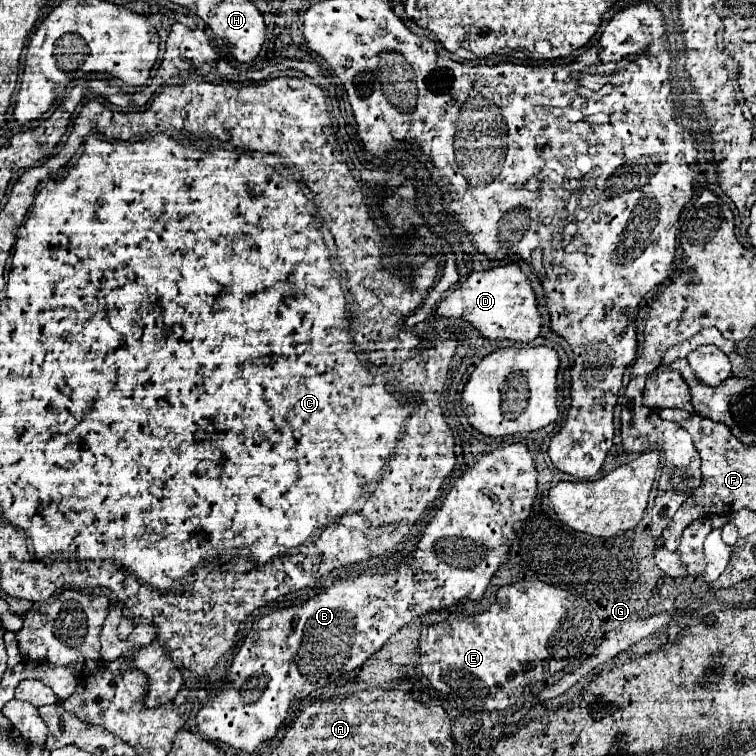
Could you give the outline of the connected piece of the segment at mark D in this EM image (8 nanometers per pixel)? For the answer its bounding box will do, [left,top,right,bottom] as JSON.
[436,264,540,344]

